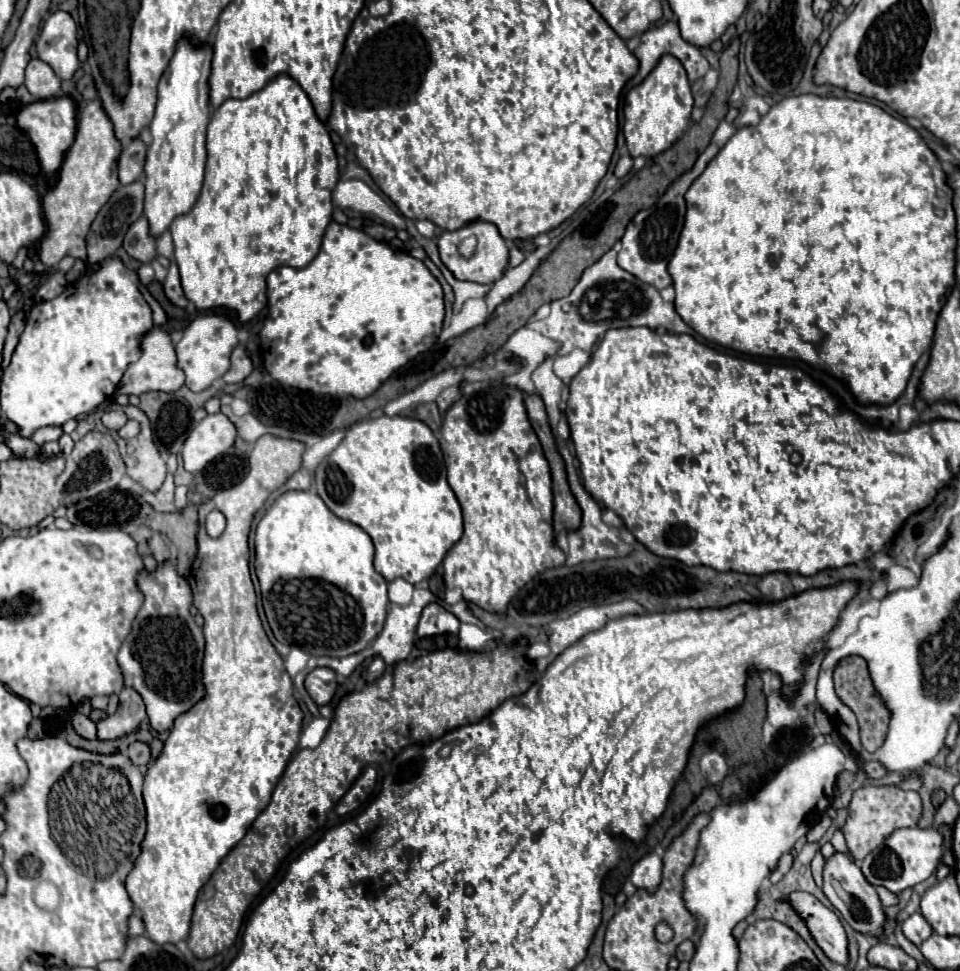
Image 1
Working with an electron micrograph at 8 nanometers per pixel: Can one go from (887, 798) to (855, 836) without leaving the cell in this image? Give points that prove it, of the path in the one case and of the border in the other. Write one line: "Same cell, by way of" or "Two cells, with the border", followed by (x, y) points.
Same cell, by way of (876, 816), (858, 824)

